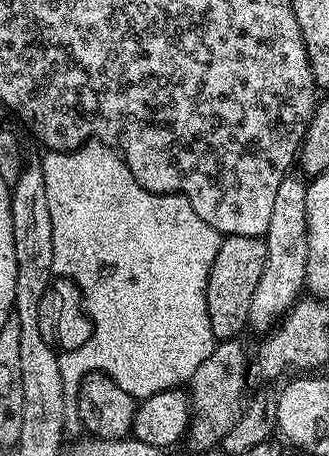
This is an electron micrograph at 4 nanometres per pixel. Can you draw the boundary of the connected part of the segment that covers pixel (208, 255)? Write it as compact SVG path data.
M91 141L85 146L79 146L77 150L55 150L43 155L40 161L44 172L44 196L48 196L48 216L52 220L54 272L59 279L67 278L68 281L78 285L78 290L82 293L82 302L86 305L86 314L94 325L90 339L79 350L70 350L67 354L59 353L60 380L64 380L67 395L77 395L78 387L90 374L107 374L115 384L124 388L124 392L135 396L149 396L156 392L185 387L196 372L196 368L200 368L200 364L208 360L216 345L212 324L208 320L206 289L210 269L216 260L216 252L220 248L223 235L208 224L204 224L200 216L196 216L196 208L192 208L192 204L183 194L153 194L140 184L136 184L125 158L118 151L111 150L109 146L103 146L100 142Z

